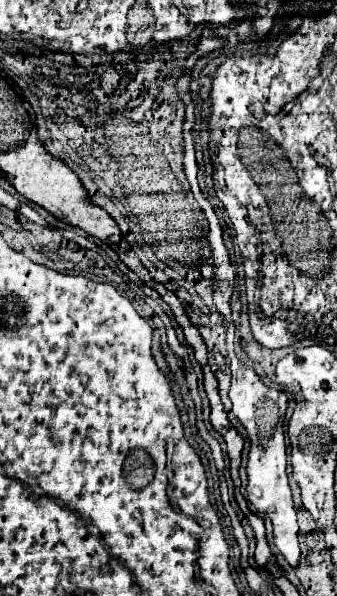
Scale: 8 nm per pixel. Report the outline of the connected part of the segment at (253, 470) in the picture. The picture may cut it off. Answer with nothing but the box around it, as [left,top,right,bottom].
[213,291,299,569]

